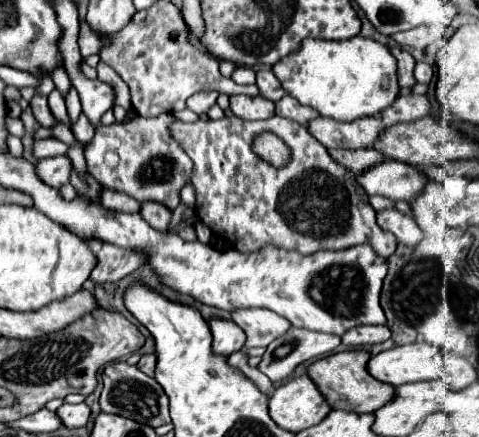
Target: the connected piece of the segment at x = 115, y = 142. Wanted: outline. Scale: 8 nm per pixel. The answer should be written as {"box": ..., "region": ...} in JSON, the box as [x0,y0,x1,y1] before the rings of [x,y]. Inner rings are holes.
{"box":[84,113,192,209],"region":[[[164,113],[150,119],[138,115],[130,123],[112,123],[108,127],[98,125],[94,139],[84,149],[90,175],[100,185],[124,191],[140,203],[158,201],[170,209],[176,209],[180,203],[180,189],[188,183],[192,171],[192,159],[170,135],[170,127],[176,121],[178,119],[172,113]],[[108,155],[114,155],[116,163],[108,161]]]}

